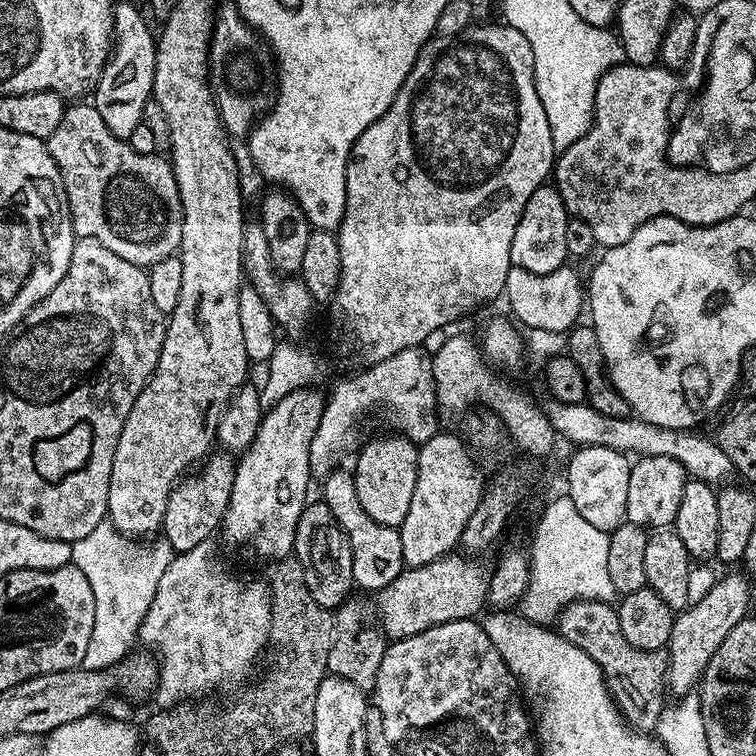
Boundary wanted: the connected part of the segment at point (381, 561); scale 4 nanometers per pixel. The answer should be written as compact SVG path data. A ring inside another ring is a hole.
M340 466L333 467L323 477L322 482L324 482L322 503L328 507L330 514L334 514L338 526L348 539L355 585L373 594L379 593L381 589L390 586L406 568L402 558L402 538L399 528L391 528L382 522L376 522L374 518L370 518L370 514L366 514L366 510L362 510L362 502L358 502L356 477L349 469L347 472Z

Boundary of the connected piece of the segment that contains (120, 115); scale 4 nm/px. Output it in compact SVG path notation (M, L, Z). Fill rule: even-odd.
M117 3L111 9L110 28L114 33L114 47L104 61L99 80L95 81L94 103L108 129L114 135L126 138L134 134L134 126L143 121L146 102L152 99L156 40L154 32L148 29L147 22L132 4Z

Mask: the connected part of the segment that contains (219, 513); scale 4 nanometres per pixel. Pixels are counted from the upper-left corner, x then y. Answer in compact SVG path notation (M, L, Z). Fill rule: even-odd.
M214 460L205 463L202 478L194 478L179 483L167 500L166 514L163 516L161 531L172 548L172 552L180 555L189 552L198 543L211 539L212 532L223 523L227 512L230 494L233 490L233 474L235 463Z

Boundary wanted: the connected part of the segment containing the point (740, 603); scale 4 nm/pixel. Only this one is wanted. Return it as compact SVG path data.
M743 571L732 572L724 576L700 601L689 603L672 621L672 633L666 645L667 651L676 649L678 654L702 658L707 664L714 658L714 650L722 646L722 638L738 626L749 615L748 603L752 600L752 588L748 585L749 577Z

